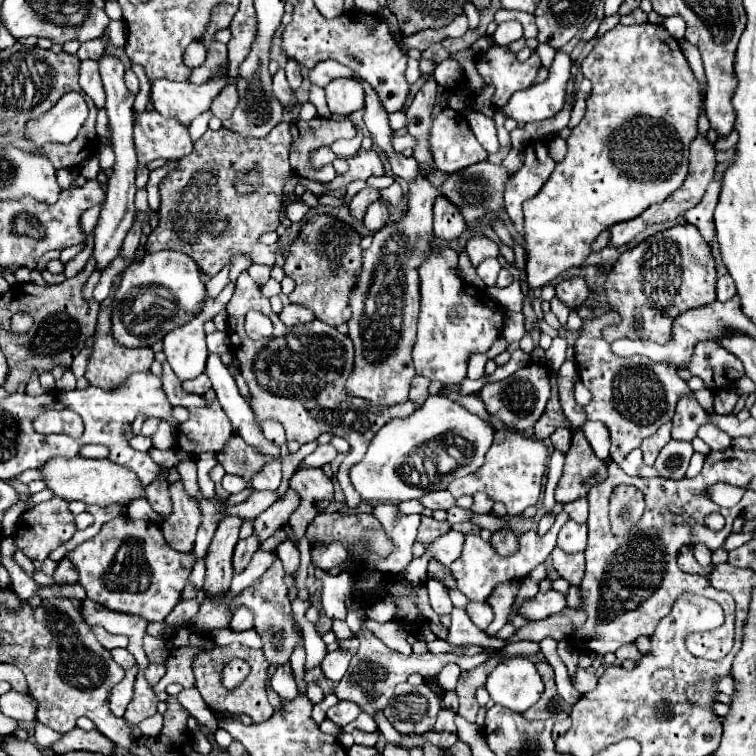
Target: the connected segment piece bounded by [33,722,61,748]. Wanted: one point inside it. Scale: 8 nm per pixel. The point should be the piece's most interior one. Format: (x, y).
(44, 736)

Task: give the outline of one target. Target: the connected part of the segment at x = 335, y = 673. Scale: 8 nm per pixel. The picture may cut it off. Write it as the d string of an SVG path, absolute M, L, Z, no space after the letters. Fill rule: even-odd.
M337 648L335 652L329 652L321 662L323 674L327 678L331 678L333 682L339 682L349 668L349 660L351 660L351 652L347 652L343 648Z

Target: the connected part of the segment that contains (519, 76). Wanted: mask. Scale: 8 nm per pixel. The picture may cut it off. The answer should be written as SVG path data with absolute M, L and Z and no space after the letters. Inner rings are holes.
M497 44L485 52L479 52L475 62L483 78L483 88L485 86L495 88L491 96L491 104L495 108L503 108L513 92L531 86L541 67L537 52L533 52L525 62L519 62L507 46L497 46Z

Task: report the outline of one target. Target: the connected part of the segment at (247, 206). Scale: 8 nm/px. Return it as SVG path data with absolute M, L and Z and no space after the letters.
M281 122L271 130L267 138L245 140L239 134L231 134L231 130L221 128L219 132L207 130L193 146L193 152L187 158L179 158L169 170L169 174L159 182L161 192L161 208L159 208L159 224L147 238L145 250L179 250L195 260L195 264L203 270L205 276L213 278L223 266L229 264L231 256L247 254L255 264L275 266L277 248L265 246L259 242L263 232L277 230L279 226L279 206L281 206L281 190L285 180L293 174L289 166L289 146L293 138L289 132L289 122Z

